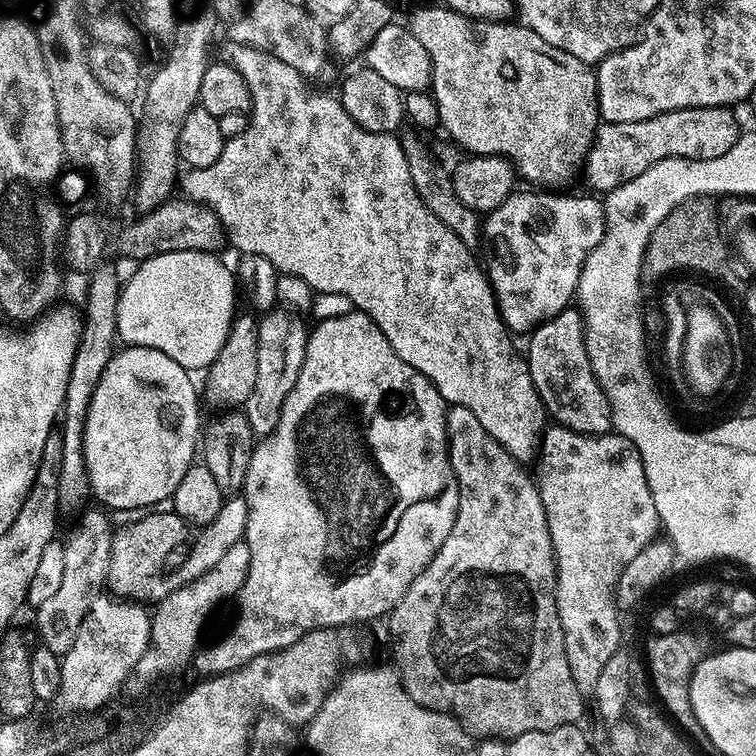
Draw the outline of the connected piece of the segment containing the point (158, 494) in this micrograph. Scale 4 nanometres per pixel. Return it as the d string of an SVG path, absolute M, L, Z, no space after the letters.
M124 346L119 349L111 358L105 369L102 370L102 376L98 380L98 384L90 398L88 413L85 415L84 434L83 434L83 451L85 474L88 476L88 486L91 495L96 495L101 500L99 503L105 509L112 508L144 508L140 510L148 510L153 506L160 504L171 497L172 492L178 486L178 482L182 480L182 474L186 474L186 470L194 462L195 454L198 452L198 441L202 436L202 424L200 428L200 410L196 402L198 400L198 388L192 385L189 369L178 366L178 362L174 362L174 358L166 358L166 354L162 354L162 350L150 350L149 348Z

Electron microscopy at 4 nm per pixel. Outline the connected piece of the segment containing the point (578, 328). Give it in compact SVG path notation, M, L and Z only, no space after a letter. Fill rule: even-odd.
M566 307L558 315L532 329L527 337L526 359L534 390L538 390L545 413L563 428L587 436L599 436L613 431L612 411L604 387L590 366L584 341L585 331L584 317L575 307Z

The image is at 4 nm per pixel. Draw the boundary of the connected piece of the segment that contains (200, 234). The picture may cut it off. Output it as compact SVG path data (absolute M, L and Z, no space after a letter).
M186 198L164 201L159 207L137 217L132 228L122 232L122 248L136 262L160 253L214 252L224 244L223 228L214 211L197 201Z

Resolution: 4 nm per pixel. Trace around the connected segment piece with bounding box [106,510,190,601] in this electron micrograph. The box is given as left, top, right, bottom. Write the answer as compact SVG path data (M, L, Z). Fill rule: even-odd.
M164 510L149 511L141 515L144 516L141 520L132 520L129 524L122 525L121 528L119 525L113 531L106 584L109 589L113 588L117 597L125 601L133 601L133 594L128 592L128 588L124 588L124 580L128 580L128 584L136 584L139 576L144 580L157 580L159 576L164 576L166 572L164 563L167 562L168 555L183 542L184 535L190 532L189 525L184 523L184 519L178 513L171 510L160 511ZM135 552L137 557L132 556ZM139 564L144 567L141 568L143 571L136 568Z

